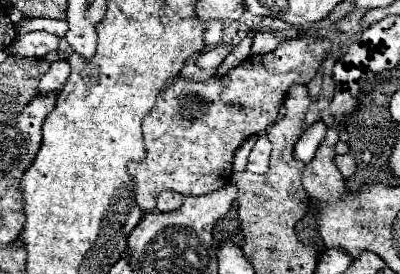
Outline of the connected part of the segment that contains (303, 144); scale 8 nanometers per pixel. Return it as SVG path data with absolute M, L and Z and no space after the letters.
M314 122L312 126L308 126L304 130L304 134L294 144L294 152L292 152L294 158L298 158L304 164L312 162L322 140L324 140L324 136L326 136L326 130L328 130L328 126L324 122Z

